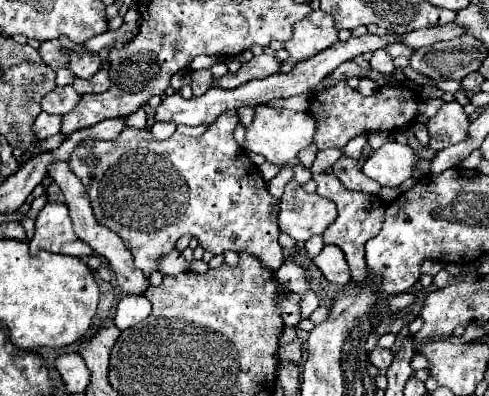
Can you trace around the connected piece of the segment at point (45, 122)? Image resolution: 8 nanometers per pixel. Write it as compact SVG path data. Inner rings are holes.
M42 112L36 120L34 120L34 134L40 136L40 140L48 138L48 136L54 136L60 132L60 120L62 116L54 116L54 114L48 114L48 112Z

